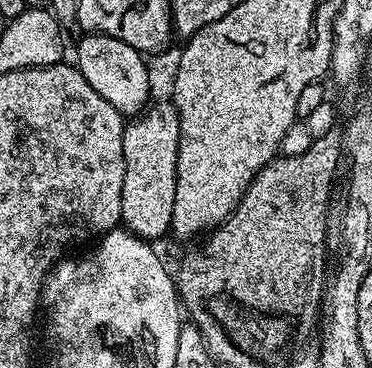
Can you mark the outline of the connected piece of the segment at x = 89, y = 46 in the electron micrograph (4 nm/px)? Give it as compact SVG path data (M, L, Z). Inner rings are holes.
M87 33L79 38L76 68L80 75L84 75L88 87L92 87L92 91L96 91L100 99L112 103L112 107L116 107L116 111L122 114L123 118L137 117L151 100L150 73L146 70L147 58L138 50L128 47L128 43L112 39L103 33Z

